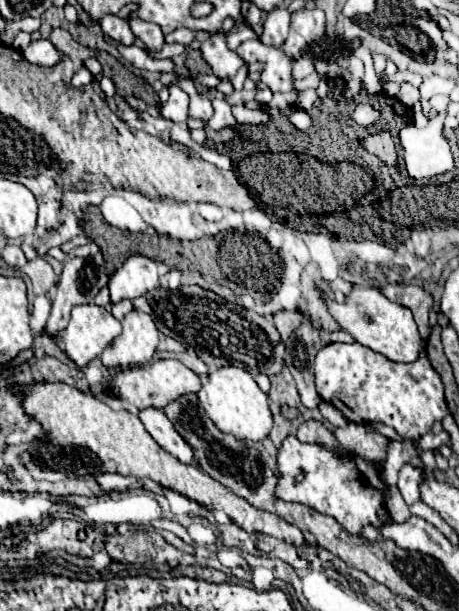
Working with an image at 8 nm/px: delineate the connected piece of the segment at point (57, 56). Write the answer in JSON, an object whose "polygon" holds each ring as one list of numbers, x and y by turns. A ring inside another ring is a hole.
{"polygon":[[40,39,40,41,32,41,24,51,22,51,24,59,28,59,30,63,42,65,42,67,54,67,56,63,62,63,62,51,58,51,54,47,52,41,48,39]]}

